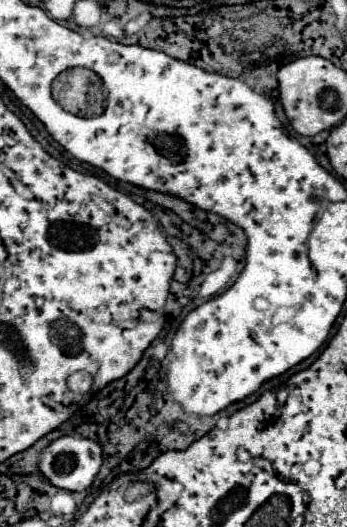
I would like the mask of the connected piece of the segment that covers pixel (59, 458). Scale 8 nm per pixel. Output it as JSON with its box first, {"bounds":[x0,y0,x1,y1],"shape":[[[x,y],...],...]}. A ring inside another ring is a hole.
{"bounds":[40,436,102,492],"shape":[[[60,436],[58,440],[48,444],[48,448],[42,452],[42,458],[40,458],[42,474],[56,488],[64,488],[64,490],[72,490],[72,492],[86,490],[92,484],[92,480],[96,478],[100,466],[102,466],[100,444],[90,438],[84,438],[84,436]]]}

